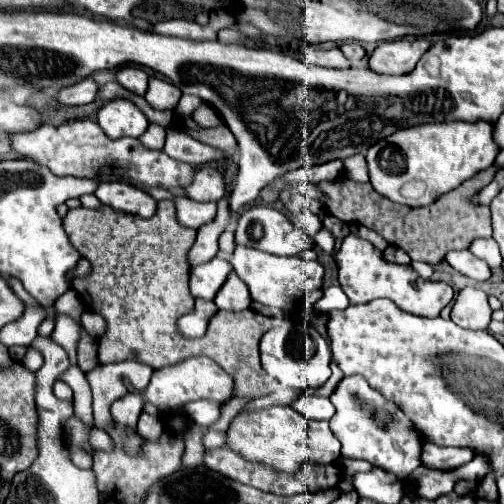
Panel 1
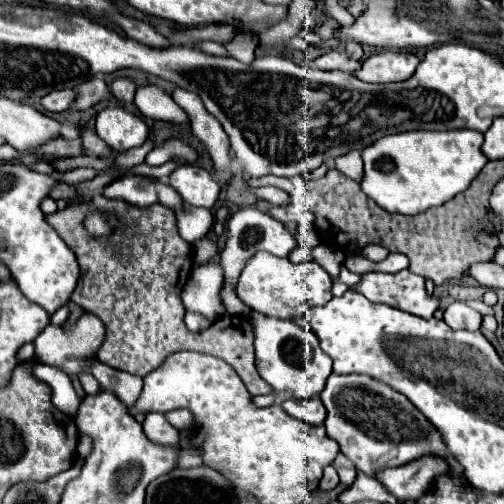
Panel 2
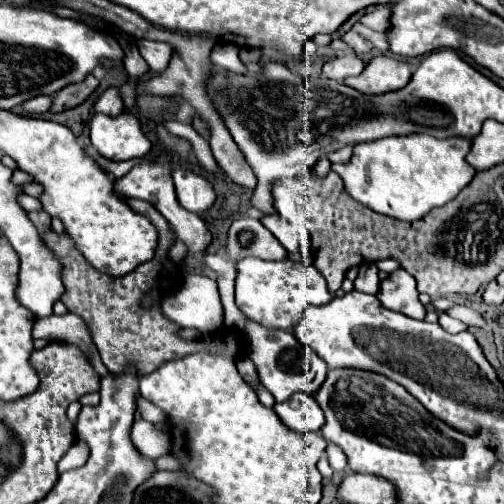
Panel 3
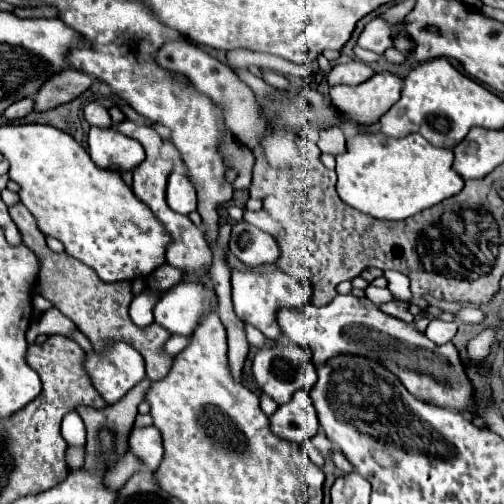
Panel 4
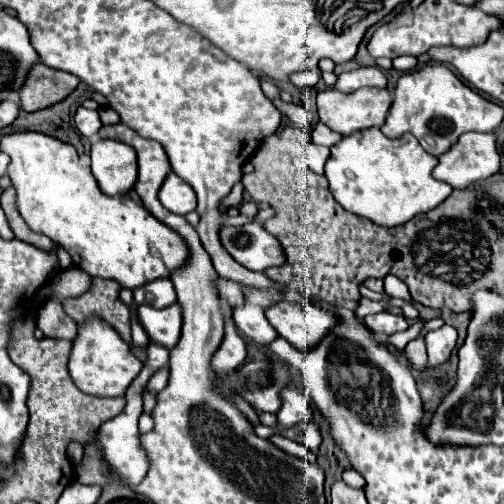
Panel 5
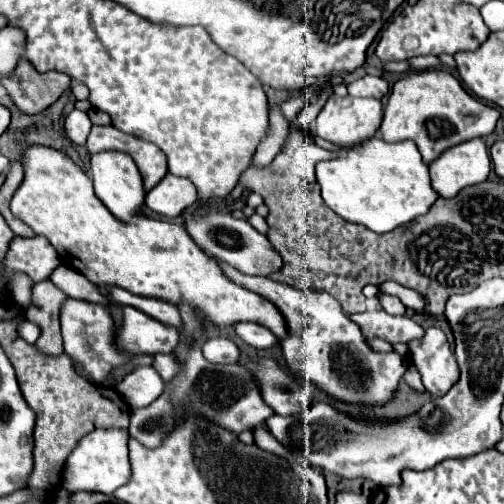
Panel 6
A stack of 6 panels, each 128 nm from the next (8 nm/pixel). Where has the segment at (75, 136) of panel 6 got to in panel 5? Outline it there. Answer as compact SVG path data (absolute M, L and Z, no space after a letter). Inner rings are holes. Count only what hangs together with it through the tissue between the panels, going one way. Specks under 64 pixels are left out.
M78 108L76 110L76 116L74 116L74 122L76 122L76 128L82 136L86 138L96 138L102 122L98 118L98 112L96 110L86 110L86 108Z

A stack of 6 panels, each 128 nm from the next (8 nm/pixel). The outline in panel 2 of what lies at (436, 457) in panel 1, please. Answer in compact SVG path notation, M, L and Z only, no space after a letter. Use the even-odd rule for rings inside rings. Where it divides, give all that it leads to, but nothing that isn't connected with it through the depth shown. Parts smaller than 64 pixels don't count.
M424 456L420 460L414 460L412 464L378 472L374 474L374 478L384 482L388 492L392 492L396 500L416 500L422 496L422 492L426 492L430 480L434 480L438 474L446 470L448 466L440 458Z

